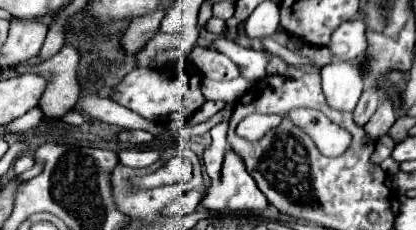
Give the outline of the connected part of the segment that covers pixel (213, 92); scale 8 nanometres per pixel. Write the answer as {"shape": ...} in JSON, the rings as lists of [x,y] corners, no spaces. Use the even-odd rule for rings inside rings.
{"shape":[[[203,76],[201,88],[205,88],[205,98],[207,100],[222,100],[227,104],[235,104],[237,98],[241,98],[243,94],[247,94],[247,90],[251,88],[251,84],[239,76],[235,80],[230,81],[211,81]]]}

